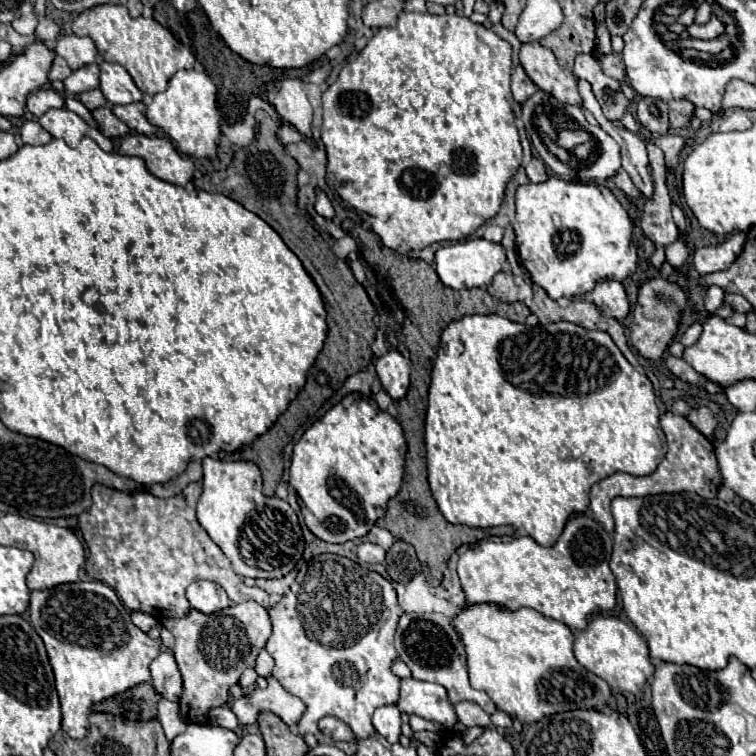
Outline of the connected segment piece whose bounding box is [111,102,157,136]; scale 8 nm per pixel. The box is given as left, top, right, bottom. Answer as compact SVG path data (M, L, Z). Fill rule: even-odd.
M131 102L131 104L119 104L111 108L113 114L123 120L131 130L145 134L145 136L153 136L157 132L157 128L145 118L145 104L143 102Z

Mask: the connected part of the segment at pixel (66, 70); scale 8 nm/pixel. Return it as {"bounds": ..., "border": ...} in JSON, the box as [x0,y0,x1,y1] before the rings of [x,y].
{"bounds":[49,56,73,80],"border":[[[55,56],[51,72],[49,72],[49,80],[65,80],[73,70],[67,66],[67,62],[61,56]]]}

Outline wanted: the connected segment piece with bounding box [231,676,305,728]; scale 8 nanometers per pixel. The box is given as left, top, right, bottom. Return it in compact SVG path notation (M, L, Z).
M267 676L267 688L261 692L247 692L231 705L241 724L253 724L259 714L273 712L277 714L289 728L295 728L301 714L305 712L305 704L283 690L275 676Z

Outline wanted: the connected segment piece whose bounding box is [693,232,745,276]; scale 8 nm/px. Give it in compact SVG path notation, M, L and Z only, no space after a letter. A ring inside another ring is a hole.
M737 232L735 236L731 236L727 242L719 246L697 248L693 256L693 264L697 272L705 276L705 274L727 270L735 262L735 258L741 254L743 242L745 242L745 232Z

